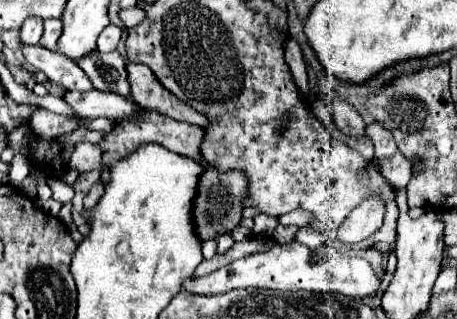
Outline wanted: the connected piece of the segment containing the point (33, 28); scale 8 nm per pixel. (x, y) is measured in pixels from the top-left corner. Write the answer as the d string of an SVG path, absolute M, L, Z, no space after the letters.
M37 16L27 18L19 28L19 34L25 44L39 44L39 38L43 34L43 18L37 18Z

